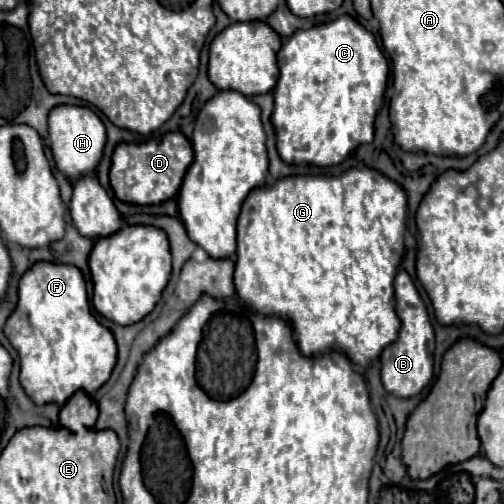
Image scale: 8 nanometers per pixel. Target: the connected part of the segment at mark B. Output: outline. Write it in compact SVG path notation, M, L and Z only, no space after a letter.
M399 270L395 276L395 312L401 320L399 336L393 344L389 344L381 354L381 380L387 392L399 398L411 398L419 394L429 380L433 378L433 350L435 350L435 334L429 322L427 310L419 292L405 270Z

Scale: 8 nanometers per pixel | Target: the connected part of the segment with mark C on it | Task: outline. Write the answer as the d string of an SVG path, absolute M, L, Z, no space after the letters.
M341 16L329 24L297 30L293 36L283 40L277 62L281 74L273 90L275 110L271 120L277 132L279 156L285 162L335 166L357 146L373 140L373 122L383 104L389 64L373 34L365 30L357 20L351 16Z

